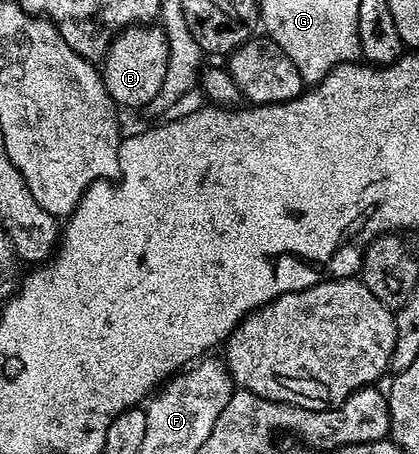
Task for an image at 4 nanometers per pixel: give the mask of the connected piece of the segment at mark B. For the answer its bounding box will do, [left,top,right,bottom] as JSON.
[101,23,170,109]

